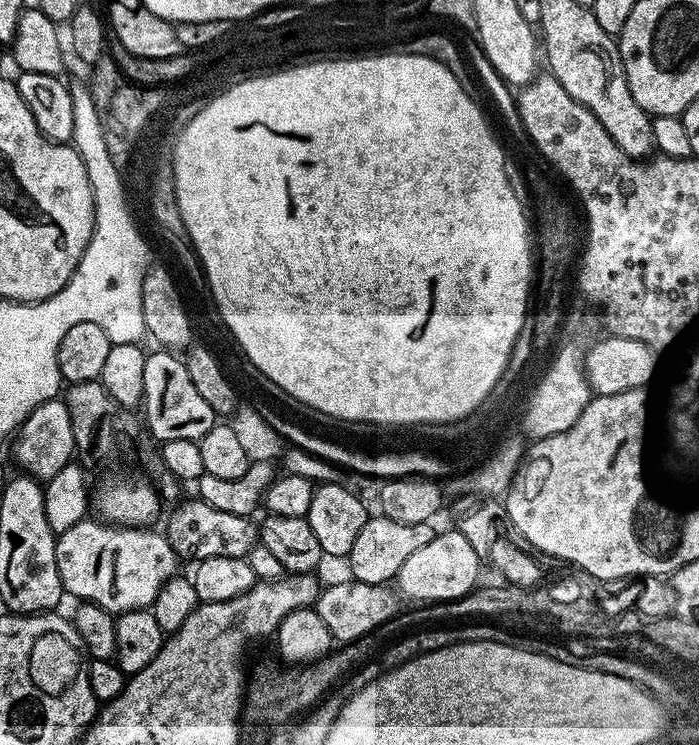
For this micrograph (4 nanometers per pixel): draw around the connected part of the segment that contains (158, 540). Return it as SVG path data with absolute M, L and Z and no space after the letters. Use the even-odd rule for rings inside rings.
M86 518L78 522L78 526L70 526L70 530L59 533L56 538L56 561L65 593L69 597L77 596L75 599L85 604L102 606L113 614L151 609L158 590L162 590L169 578L178 572L178 557L170 546L167 535L163 531L151 532L152 530L148 526L122 528L96 518Z

